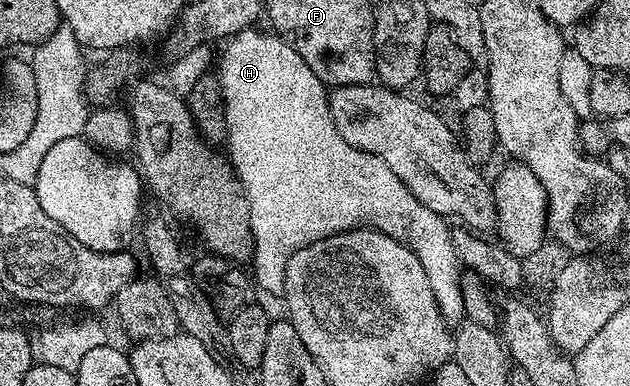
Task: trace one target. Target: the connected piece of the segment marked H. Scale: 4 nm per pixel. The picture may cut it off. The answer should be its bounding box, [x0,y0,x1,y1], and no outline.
[219,28,466,324]

